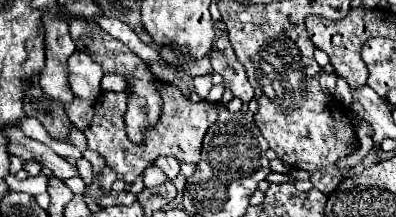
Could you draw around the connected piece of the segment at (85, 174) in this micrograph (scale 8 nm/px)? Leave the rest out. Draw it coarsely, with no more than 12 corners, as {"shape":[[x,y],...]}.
{"shape":[[81,157],[76,161],[80,177],[89,186],[94,177],[91,164]]}

